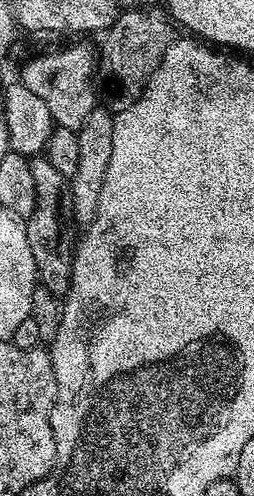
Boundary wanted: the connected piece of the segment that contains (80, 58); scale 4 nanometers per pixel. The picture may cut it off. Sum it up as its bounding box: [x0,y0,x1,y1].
[20,39,100,131]

